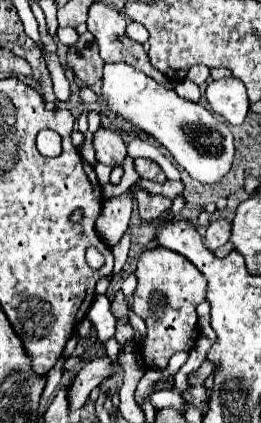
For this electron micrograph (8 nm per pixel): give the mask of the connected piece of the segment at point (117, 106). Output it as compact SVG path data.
M105 64L103 100L121 120L161 142L191 178L211 184L219 182L229 172L235 154L233 136L227 124L199 102L179 98L175 90L157 84L153 78L127 64Z

